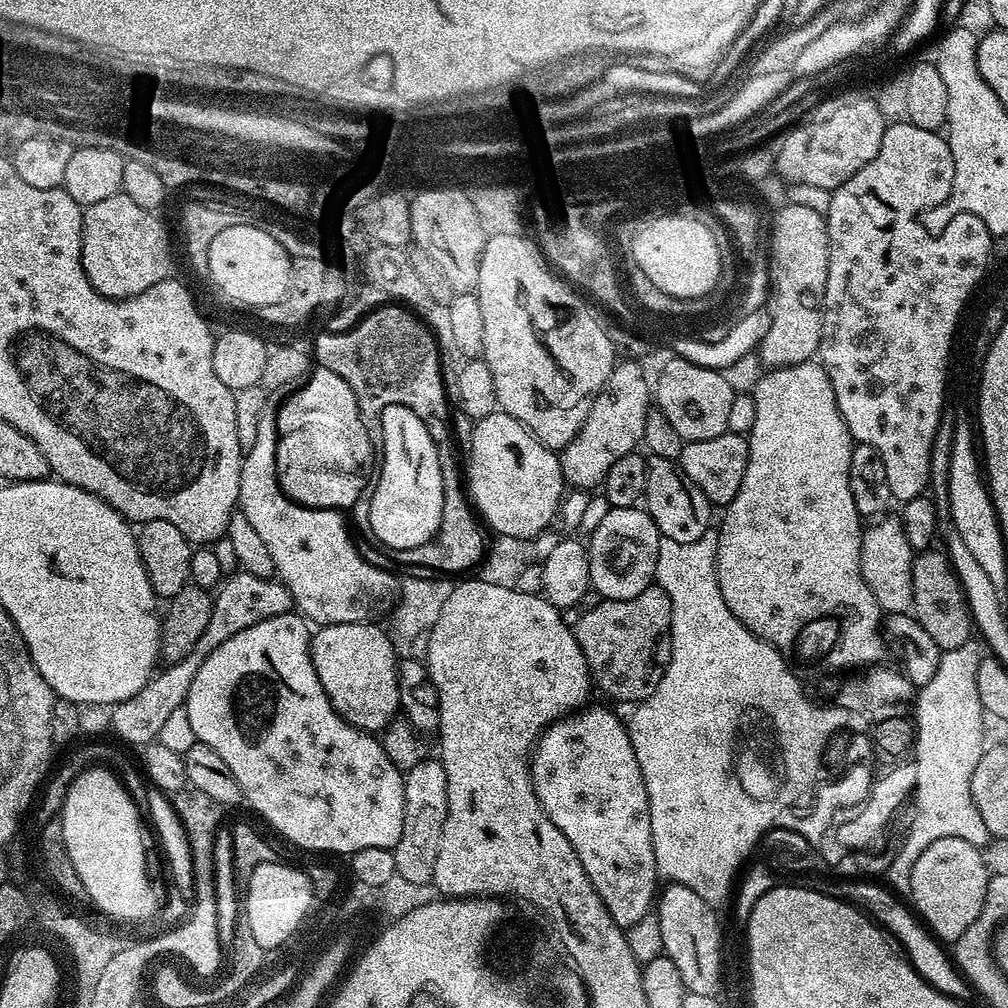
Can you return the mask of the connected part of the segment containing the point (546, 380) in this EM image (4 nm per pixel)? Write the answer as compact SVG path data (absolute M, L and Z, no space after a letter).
M498 234L489 235L484 241L474 289L478 306L482 306L482 359L490 366L490 374L494 374L499 411L522 422L522 426L530 429L547 448L563 450L582 430L596 395L608 387L618 357L605 325L596 321L595 314L579 296L580 292L563 284L564 280L546 263L541 249L526 237L524 234Z

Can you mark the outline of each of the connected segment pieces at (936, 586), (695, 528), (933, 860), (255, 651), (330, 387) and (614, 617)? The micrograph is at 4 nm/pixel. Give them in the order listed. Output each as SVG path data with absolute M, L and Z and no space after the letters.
M924 550L912 561L912 595L911 615L934 638L941 652L949 652L973 639L974 625L972 612L968 609L966 594L962 590L960 580L952 568L952 562L943 551Z
M652 456L648 460L646 474L646 490L644 491L643 507L650 518L657 524L661 537L674 542L698 542L709 531L712 520L713 505L708 503L706 494L686 478L679 463L675 460Z
M938 838L938 842L930 842L922 854L918 854L918 862L914 862L914 870L910 870L910 886L907 895L912 896L910 904L918 913L919 919L930 929L933 936L941 942L955 942L970 930L970 926L978 918L984 905L990 873L983 862L983 851L974 847L962 838Z
M295 611L286 614L278 614L274 618L266 618L264 622L258 622L246 630L238 630L234 638L226 638L222 646L218 646L198 666L198 674L194 674L194 682L190 682L188 697L184 700L186 714L190 714L190 726L194 730L197 741L206 746L226 761L234 778L238 778L238 786L243 803L249 804L274 831L280 836L285 836L292 844L305 848L308 852L345 852L351 854L358 850L370 850L370 846L379 848L396 847L398 838L402 838L402 822L404 821L404 776L386 758L386 750L383 743L373 733L361 732L352 724L348 724L334 710L318 674L314 670L312 661L312 638L310 624L303 615Z
M317 367L296 390L285 404L279 405L276 414L276 477L280 489L304 508L352 508L359 502L360 495L362 500L374 476L374 441L360 417L354 390L350 390L334 370L322 367Z
M659 586L642 590L637 597L624 601L601 599L592 609L581 611L575 626L576 641L582 646L582 654L588 663L595 687L600 688L612 700L625 700L628 706L635 706L641 700L650 698L666 674L666 666L672 657L672 607L670 598Z

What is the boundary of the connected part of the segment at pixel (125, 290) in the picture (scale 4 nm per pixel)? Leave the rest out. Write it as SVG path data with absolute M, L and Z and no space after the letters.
M123 194L84 208L82 270L86 270L86 278L98 294L108 300L125 300L169 279L172 248L168 245L168 232L158 217L156 212L137 206Z

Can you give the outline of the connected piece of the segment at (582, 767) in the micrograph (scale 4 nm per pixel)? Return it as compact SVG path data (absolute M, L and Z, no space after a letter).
M592 707L563 716L541 732L530 757L532 785L550 822L574 846L610 918L630 930L653 911L658 896L646 782L625 721L608 708Z

